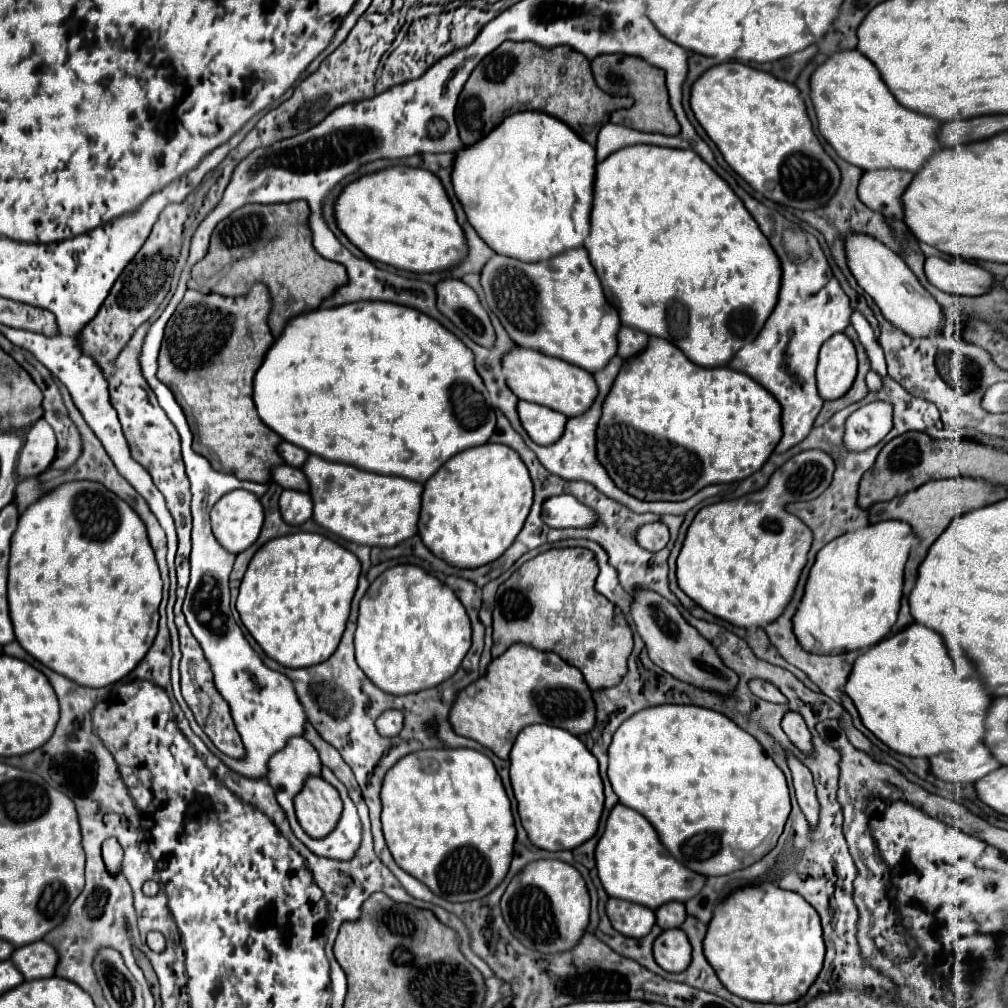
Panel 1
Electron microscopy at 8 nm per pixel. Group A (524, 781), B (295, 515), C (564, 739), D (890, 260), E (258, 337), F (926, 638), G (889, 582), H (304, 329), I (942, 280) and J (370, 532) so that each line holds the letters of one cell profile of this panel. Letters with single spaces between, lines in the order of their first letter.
A C
B
D
E
F
G
H
I
J

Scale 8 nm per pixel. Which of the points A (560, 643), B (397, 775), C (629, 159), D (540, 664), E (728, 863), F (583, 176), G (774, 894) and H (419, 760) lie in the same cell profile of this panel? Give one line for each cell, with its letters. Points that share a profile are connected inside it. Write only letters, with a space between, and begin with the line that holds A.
A
B H
C
D
E
F
G

